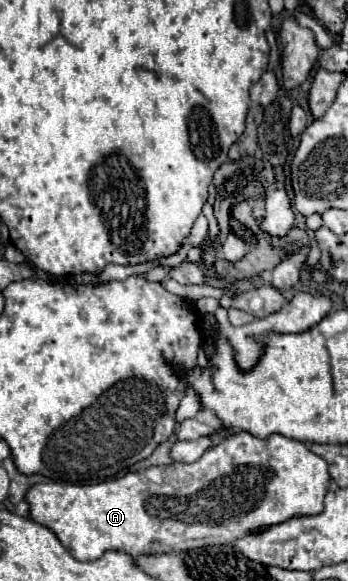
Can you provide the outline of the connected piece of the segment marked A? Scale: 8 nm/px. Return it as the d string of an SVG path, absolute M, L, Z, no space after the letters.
M241 431L211 447L191 465L171 463L163 467L149 467L145 471L131 471L119 479L95 485L37 483L29 489L25 499L33 521L51 529L75 559L93 561L105 551L121 551L137 557L187 551L195 547L201 549L205 545L227 545L293 517L311 517L321 513L327 485L327 463L319 455L311 453L305 443L285 439L283 435L259 439Z

